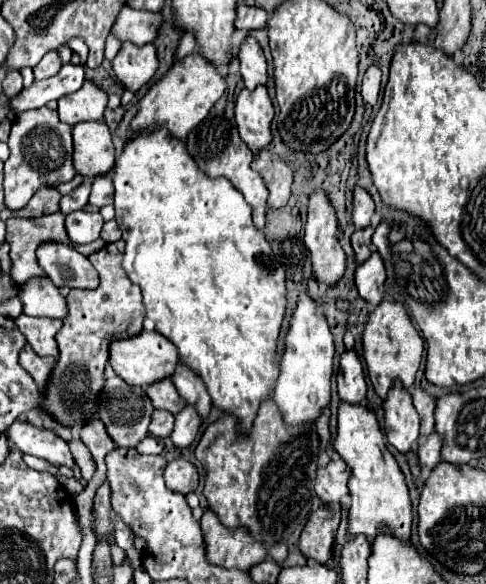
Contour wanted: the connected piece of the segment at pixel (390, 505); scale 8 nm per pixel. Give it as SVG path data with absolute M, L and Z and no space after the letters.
M340 401L334 449L346 461L352 473L348 481L352 497L352 507L348 513L348 533L364 533L370 541L378 535L378 531L392 531L396 537L402 539L410 537L412 511L408 487L394 455L384 445L384 435L370 407Z

